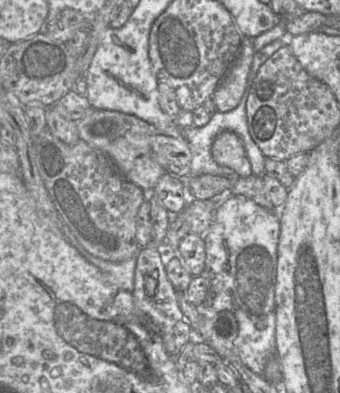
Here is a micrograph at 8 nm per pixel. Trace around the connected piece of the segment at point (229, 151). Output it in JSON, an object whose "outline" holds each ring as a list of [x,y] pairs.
{"outline":[[[223,131],[215,137],[211,155],[216,164],[232,169],[237,177],[253,175],[243,143],[233,132]]]}

